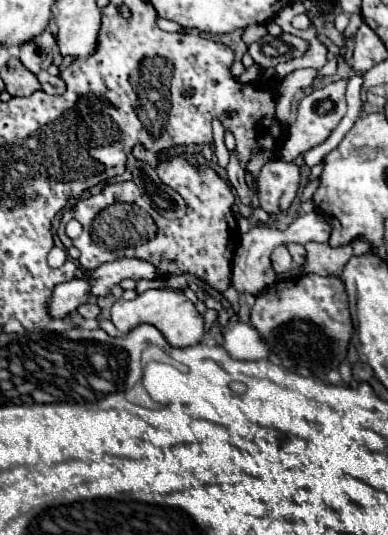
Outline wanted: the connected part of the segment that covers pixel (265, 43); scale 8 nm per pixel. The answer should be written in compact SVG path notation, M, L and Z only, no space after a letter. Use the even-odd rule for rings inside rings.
M265 34L259 42L249 46L251 58L263 68L275 68L281 62L289 62L293 58L303 56L307 50L309 44L303 38L291 34L281 34L281 36Z

